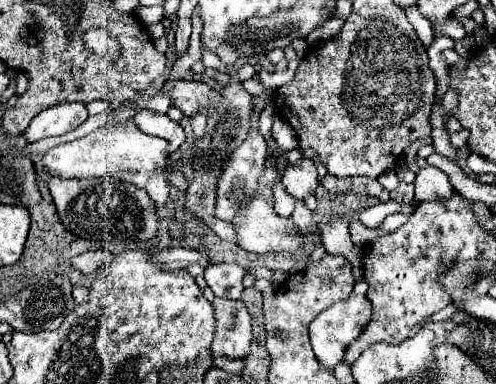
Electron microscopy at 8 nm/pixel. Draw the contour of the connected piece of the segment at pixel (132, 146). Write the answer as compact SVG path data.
M106 123L92 131L86 137L74 139L70 143L56 145L48 149L42 155L44 171L56 175L56 177L76 177L76 179L90 179L90 177L114 177L128 183L134 183L136 187L144 187L148 177L156 171L170 171L168 155L166 155L168 143L158 137L150 137L142 133L134 123Z

